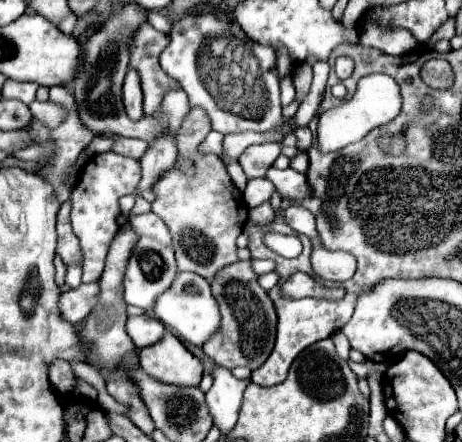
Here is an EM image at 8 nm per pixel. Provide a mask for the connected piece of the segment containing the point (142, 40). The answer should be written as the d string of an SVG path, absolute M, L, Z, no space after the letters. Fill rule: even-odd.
M148 21L140 25L130 41L130 69L136 69L144 93L144 115L154 115L160 109L160 101L166 91L176 89L178 83L168 77L158 63L158 55L168 45L170 37L156 31Z

